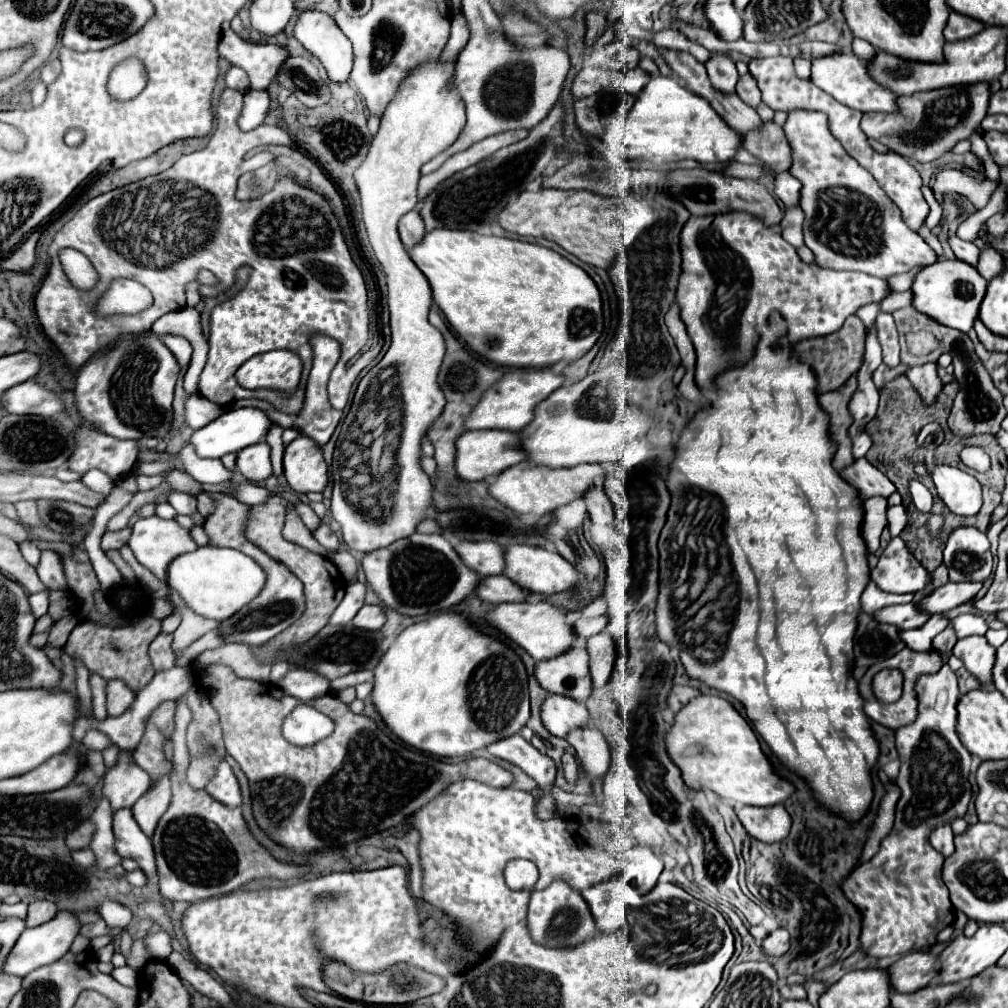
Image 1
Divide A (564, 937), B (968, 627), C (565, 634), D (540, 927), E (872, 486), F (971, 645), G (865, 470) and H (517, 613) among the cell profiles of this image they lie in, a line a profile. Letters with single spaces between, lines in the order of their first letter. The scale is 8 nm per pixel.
A D
B
C H
E G
F

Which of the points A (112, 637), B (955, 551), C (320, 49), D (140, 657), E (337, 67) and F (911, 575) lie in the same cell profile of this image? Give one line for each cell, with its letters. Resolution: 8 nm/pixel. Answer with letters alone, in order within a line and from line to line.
A D
B
C E
F

